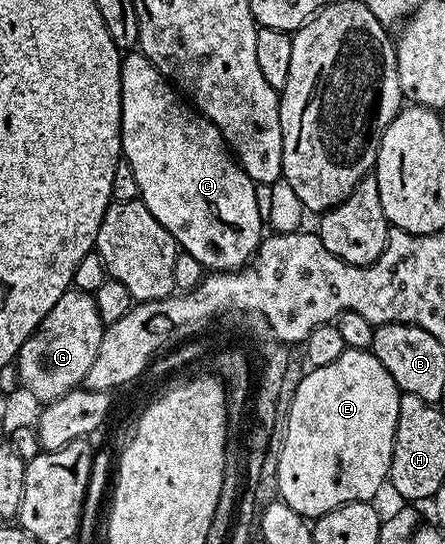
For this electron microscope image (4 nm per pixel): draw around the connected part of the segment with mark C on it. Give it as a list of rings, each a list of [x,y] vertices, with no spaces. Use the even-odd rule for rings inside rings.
[[[138,49],[122,55],[122,154],[125,163],[132,165],[132,173],[136,173],[136,185],[143,205],[149,209],[152,217],[156,217],[156,221],[160,221],[160,225],[164,225],[164,229],[168,229],[168,233],[172,233],[172,237],[185,254],[196,257],[196,261],[200,261],[200,265],[207,272],[237,271],[251,262],[254,252],[258,250],[258,245],[264,238],[264,230],[262,231],[264,222],[260,217],[260,209],[257,208],[254,180],[249,179],[246,176],[245,169],[238,164],[230,148],[226,146],[218,126],[212,120],[206,118],[205,115],[195,110],[175,90],[170,80],[163,77],[154,68],[149,57],[142,54],[141,50]]]

